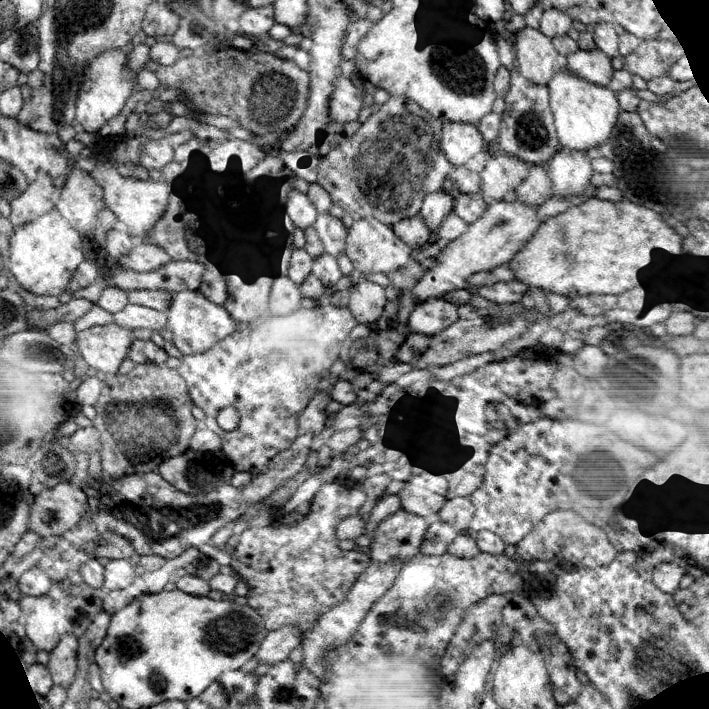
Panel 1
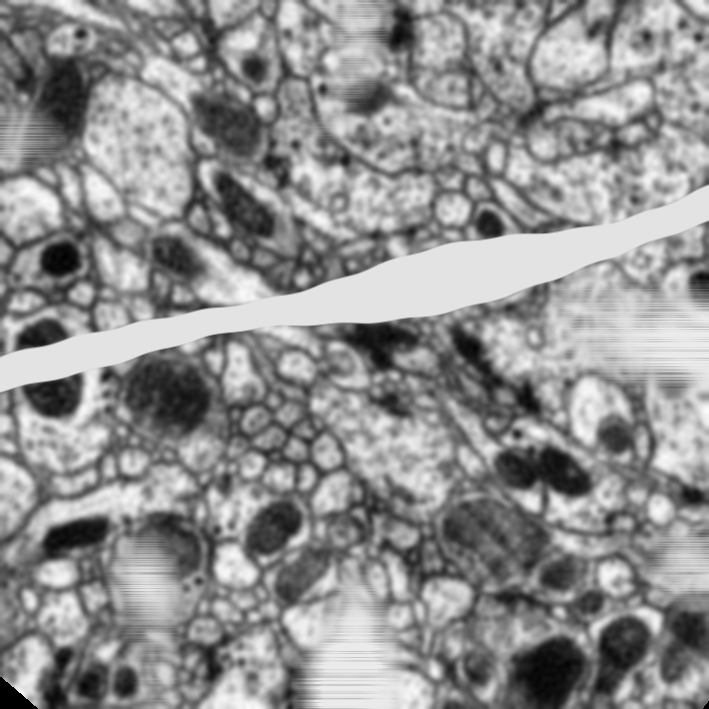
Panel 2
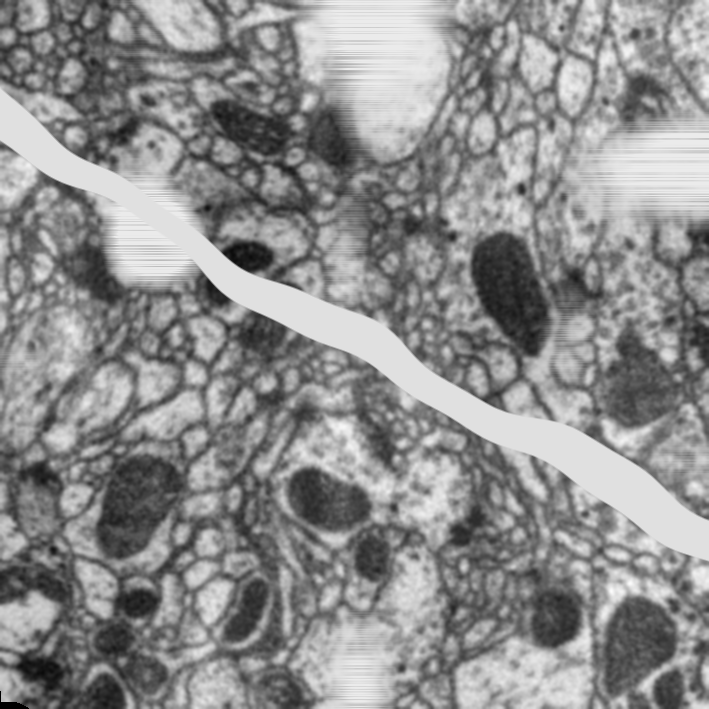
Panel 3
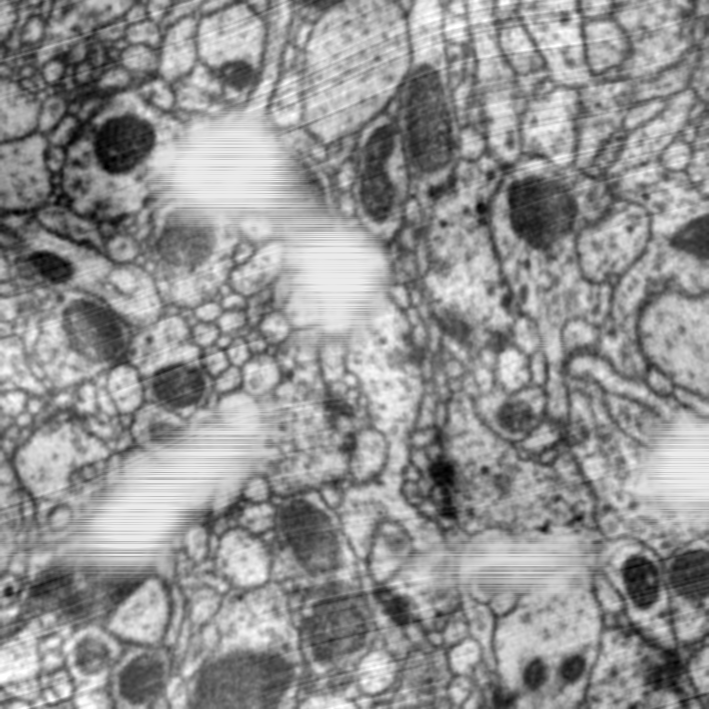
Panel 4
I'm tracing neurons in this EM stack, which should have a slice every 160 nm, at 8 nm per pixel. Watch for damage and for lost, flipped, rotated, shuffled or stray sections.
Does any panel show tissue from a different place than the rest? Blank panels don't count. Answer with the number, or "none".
none

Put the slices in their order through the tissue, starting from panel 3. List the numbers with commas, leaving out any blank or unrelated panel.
3, 1, 2, 4

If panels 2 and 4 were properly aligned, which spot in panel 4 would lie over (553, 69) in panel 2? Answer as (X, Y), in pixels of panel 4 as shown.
(682, 343)

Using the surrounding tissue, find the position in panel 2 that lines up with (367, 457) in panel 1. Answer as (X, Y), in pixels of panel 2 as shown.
(446, 332)

